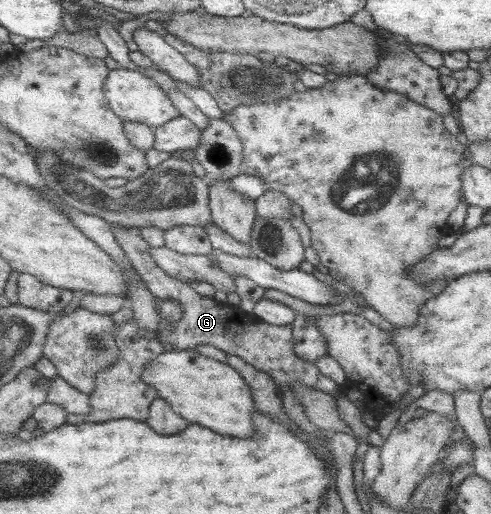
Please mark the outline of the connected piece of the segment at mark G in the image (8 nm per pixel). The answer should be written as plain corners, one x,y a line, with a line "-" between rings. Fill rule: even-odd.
110,223
117,244
131,261
132,268
146,284
154,297
159,300
178,300
182,306
182,317
175,322
163,319
160,322
158,338
164,344
170,344
178,350
194,350
200,344
210,344
220,348
226,354
234,354
251,366
271,374
278,386
288,386
291,382
302,382
311,388
321,390
329,395
343,395
341,386
325,376
315,366
315,362
299,358
294,351
292,325
277,326
263,322
254,313
249,314
239,308
231,308
215,298
200,295
191,288
190,283
169,276
161,270
149,256
149,244
134,233
130,227
-
283,361
283,363
281,363

